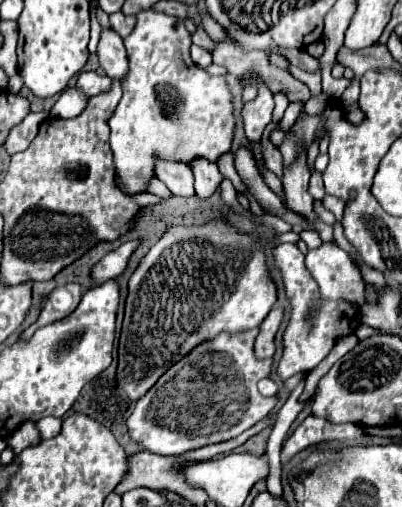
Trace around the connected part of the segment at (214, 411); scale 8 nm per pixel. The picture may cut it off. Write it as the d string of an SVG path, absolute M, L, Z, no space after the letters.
M257 329L237 335L221 333L175 363L147 395L137 401L133 413L127 417L131 439L151 453L177 457L209 443L233 439L261 421L279 397L263 397L257 391L257 381L269 377L273 359L259 361L253 355L255 337Z

